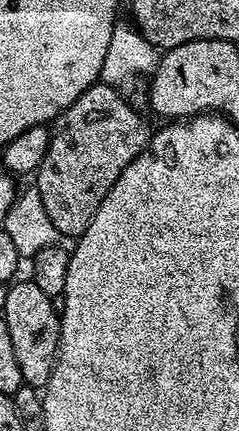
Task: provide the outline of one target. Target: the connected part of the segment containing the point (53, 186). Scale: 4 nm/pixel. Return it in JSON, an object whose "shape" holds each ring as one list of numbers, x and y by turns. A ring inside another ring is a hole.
{"shape":[[96,83,50,126,49,147,39,164,39,172,34,174,33,185,41,195,41,203,45,203,49,223,57,227,60,238,81,236,121,171,137,159,142,149,148,148,149,128,135,109,138,108,116,86]]}

